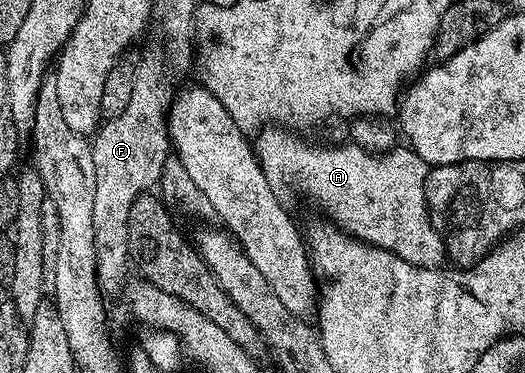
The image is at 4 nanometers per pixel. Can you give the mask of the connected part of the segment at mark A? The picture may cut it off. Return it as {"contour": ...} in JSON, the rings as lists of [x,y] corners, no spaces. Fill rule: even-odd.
{"contour":[[[262,126],[253,139],[255,157],[268,180],[269,191],[291,205],[297,192],[313,199],[323,212],[327,201],[355,201],[355,197],[387,197],[387,189],[419,189],[425,193],[431,167],[410,146],[397,145],[385,153],[371,153],[354,143],[317,145],[297,137],[284,126]]]}

